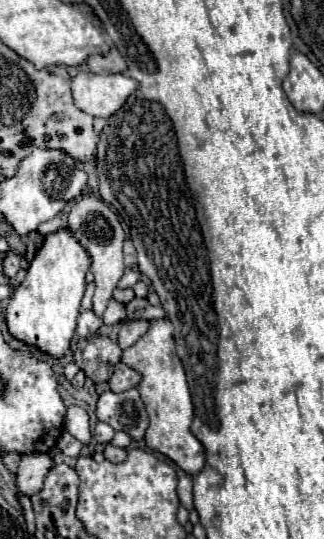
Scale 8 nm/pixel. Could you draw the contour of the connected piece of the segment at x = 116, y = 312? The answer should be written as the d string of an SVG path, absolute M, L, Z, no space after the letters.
M112 300L112 302L108 304L102 320L104 320L104 324L108 324L108 326L118 324L118 322L124 322L124 320L126 320L126 308L124 308L124 304Z

